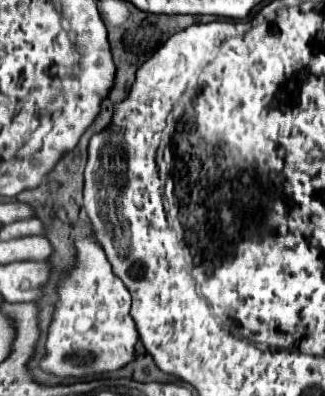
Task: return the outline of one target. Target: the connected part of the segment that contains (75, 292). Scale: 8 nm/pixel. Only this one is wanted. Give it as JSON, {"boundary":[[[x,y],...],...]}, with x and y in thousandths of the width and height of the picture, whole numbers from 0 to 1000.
{"boundary":[[[249,596],[237,606],[237,677],[212,692],[212,702],[188,712],[182,742],[188,753],[175,763],[145,848],[145,874],[138,874],[145,894],[120,914],[132,934],[163,939],[175,949],[302,949],[317,939],[366,934],[409,909],[415,864],[428,859],[428,843],[397,793],[403,742],[385,727],[385,717],[360,697],[348,697],[329,646],[286,596],[268,606],[262,596]]]}

